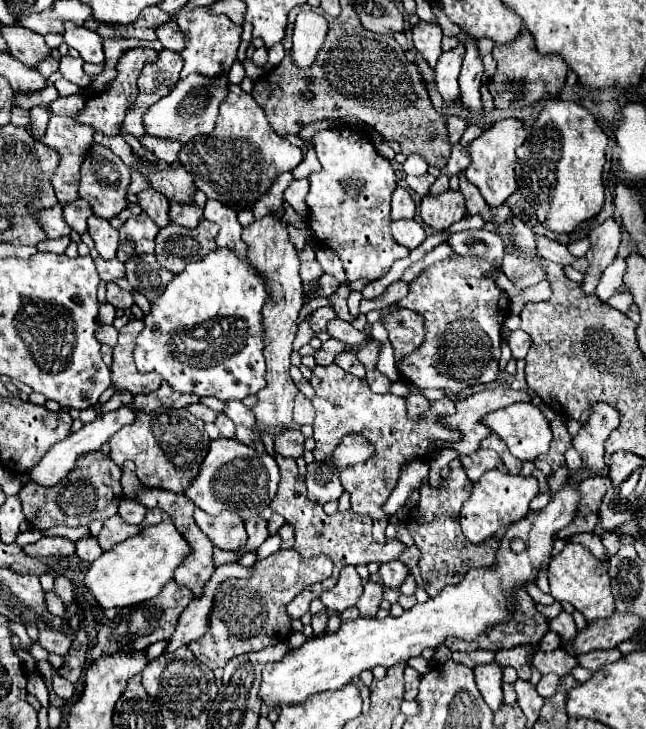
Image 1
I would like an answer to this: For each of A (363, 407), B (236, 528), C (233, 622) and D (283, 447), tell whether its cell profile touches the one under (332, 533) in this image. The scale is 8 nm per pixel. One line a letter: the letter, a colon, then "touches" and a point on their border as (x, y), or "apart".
A: touches (372, 526)
B: apart
C: touches (310, 584)
D: touches (286, 456)

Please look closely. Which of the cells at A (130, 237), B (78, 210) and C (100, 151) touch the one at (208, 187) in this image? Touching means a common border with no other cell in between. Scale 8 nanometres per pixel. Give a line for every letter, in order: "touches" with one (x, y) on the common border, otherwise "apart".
A: apart
B: apart
C: apart

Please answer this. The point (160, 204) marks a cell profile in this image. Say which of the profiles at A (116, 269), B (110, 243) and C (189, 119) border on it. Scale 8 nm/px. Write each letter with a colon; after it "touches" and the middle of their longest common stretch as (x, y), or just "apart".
A: apart
B: apart
C: apart

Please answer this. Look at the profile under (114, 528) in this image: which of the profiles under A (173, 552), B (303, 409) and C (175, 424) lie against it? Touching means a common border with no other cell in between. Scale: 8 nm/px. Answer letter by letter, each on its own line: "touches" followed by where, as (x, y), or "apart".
A: touches (123, 540)
B: apart
C: apart

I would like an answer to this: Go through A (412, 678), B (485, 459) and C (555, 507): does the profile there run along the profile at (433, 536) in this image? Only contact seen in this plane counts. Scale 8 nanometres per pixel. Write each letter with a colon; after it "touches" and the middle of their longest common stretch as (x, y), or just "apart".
A: apart
B: touches (467, 475)
C: touches (469, 569)

